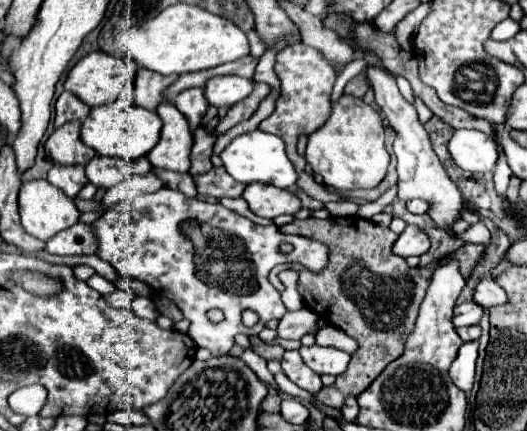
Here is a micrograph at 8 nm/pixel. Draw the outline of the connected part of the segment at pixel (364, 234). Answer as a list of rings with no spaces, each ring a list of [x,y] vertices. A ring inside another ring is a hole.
[[[327,218],[321,224],[285,224],[281,232],[303,234],[323,242],[329,248],[329,264],[323,272],[311,272],[301,264],[293,266],[275,266],[269,274],[269,282],[283,292],[283,284],[277,274],[287,268],[299,272],[299,294],[305,300],[305,306],[311,308],[319,318],[329,322],[335,328],[341,328],[345,334],[359,342],[357,352],[351,356],[351,362],[343,374],[337,376],[335,384],[323,386],[317,400],[327,406],[341,408],[347,396],[359,396],[387,364],[397,360],[403,350],[407,336],[413,332],[419,304],[427,294],[431,276],[439,266],[439,260],[427,264],[425,268],[409,268],[405,260],[397,258],[391,252],[395,234],[389,228],[379,228],[371,220],[363,218]]]

